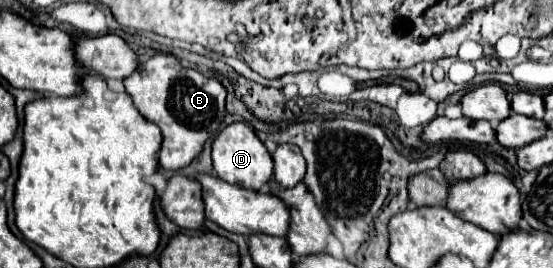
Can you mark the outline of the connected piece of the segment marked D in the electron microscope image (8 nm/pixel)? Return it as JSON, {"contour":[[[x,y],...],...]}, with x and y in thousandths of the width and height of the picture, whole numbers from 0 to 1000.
{"contour":[[[421,455],[392,500],[382,545],[382,590],[385,590],[385,634],[396,664],[450,709],[468,709],[494,657],[490,575],[483,567],[479,537],[465,515],[458,478],[443,455]]]}

